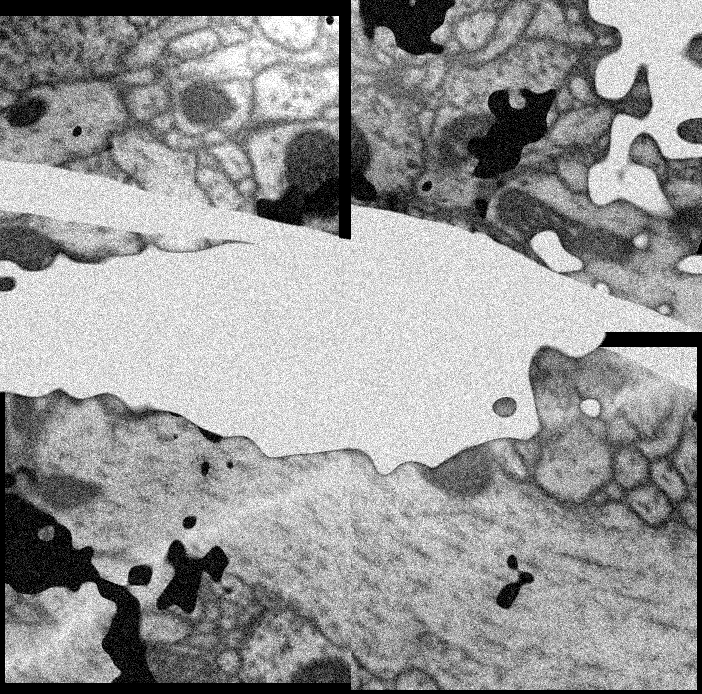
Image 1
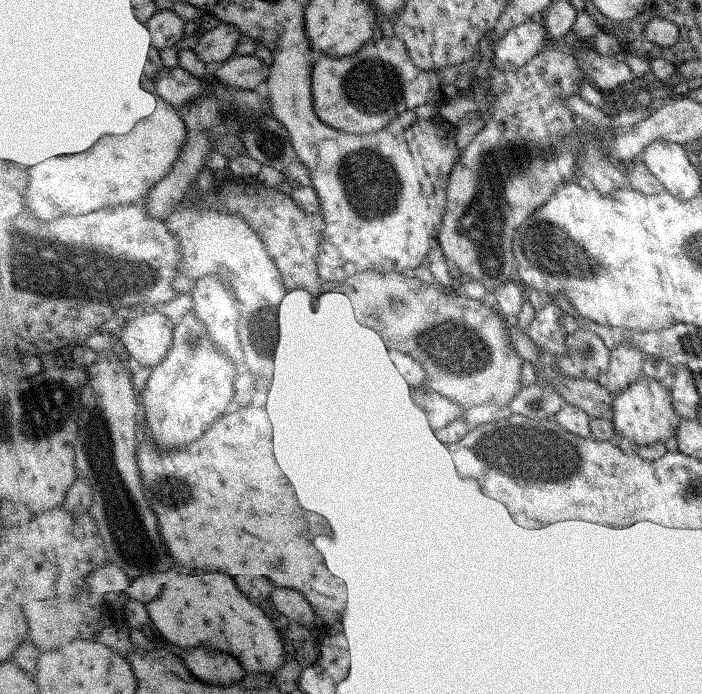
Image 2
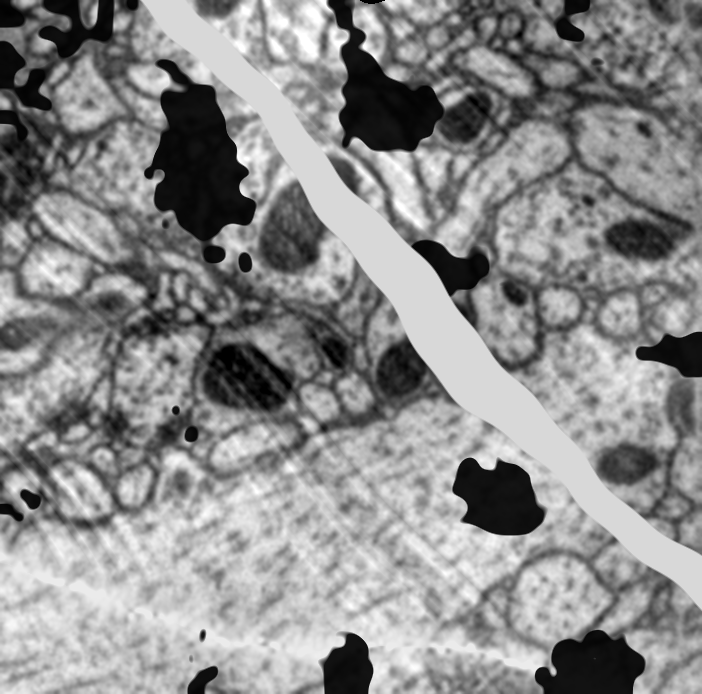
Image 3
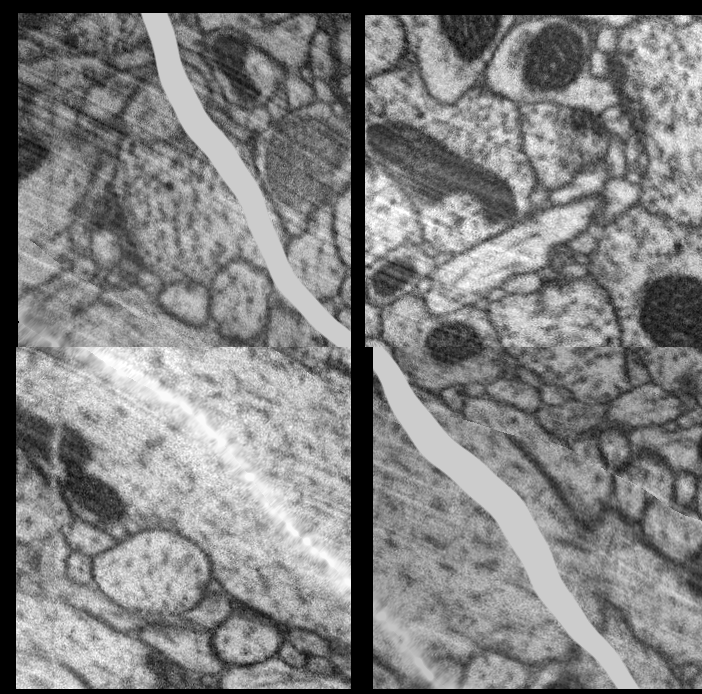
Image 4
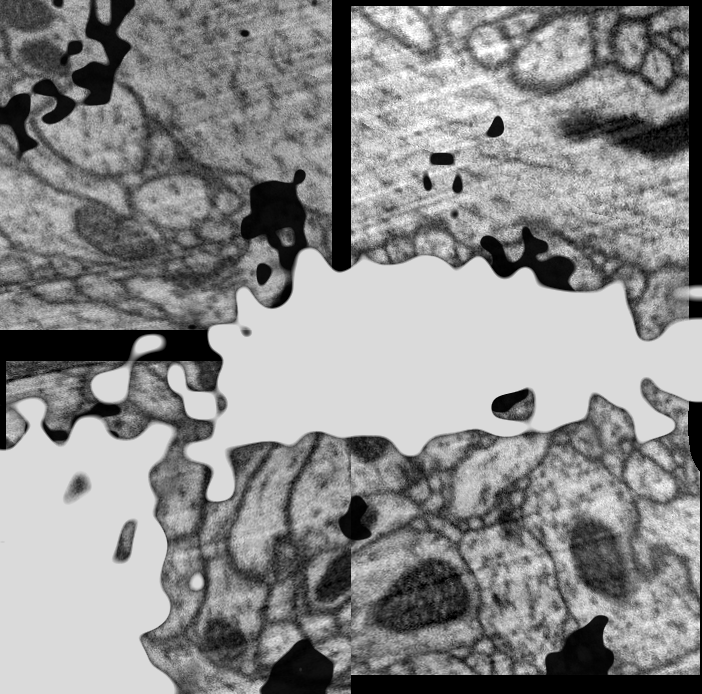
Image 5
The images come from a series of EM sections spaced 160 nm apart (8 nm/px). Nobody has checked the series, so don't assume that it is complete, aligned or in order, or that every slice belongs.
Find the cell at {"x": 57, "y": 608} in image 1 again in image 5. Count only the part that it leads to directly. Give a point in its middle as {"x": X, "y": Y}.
{"x": 101, "y": 124}

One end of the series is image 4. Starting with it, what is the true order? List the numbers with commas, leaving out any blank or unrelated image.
4, 5, 3, 1, 2

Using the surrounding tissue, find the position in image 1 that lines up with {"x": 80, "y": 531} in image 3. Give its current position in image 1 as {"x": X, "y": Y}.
{"x": 571, "y": 519}

